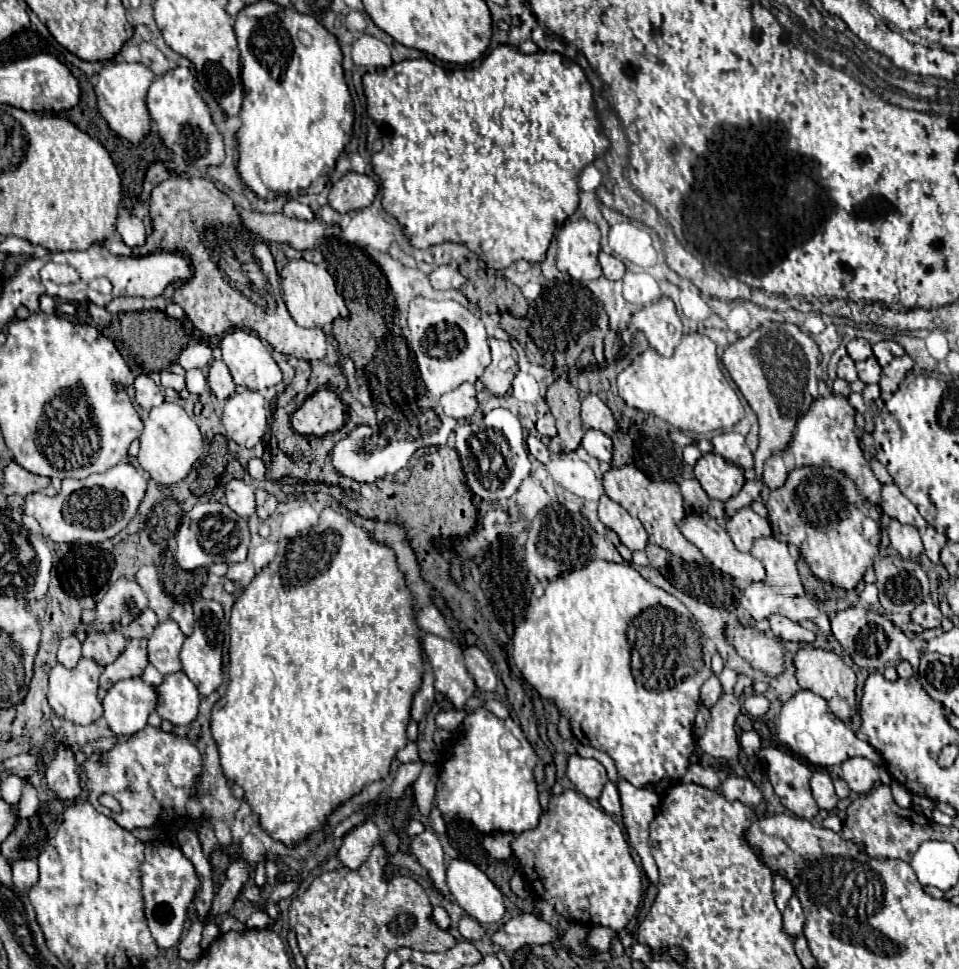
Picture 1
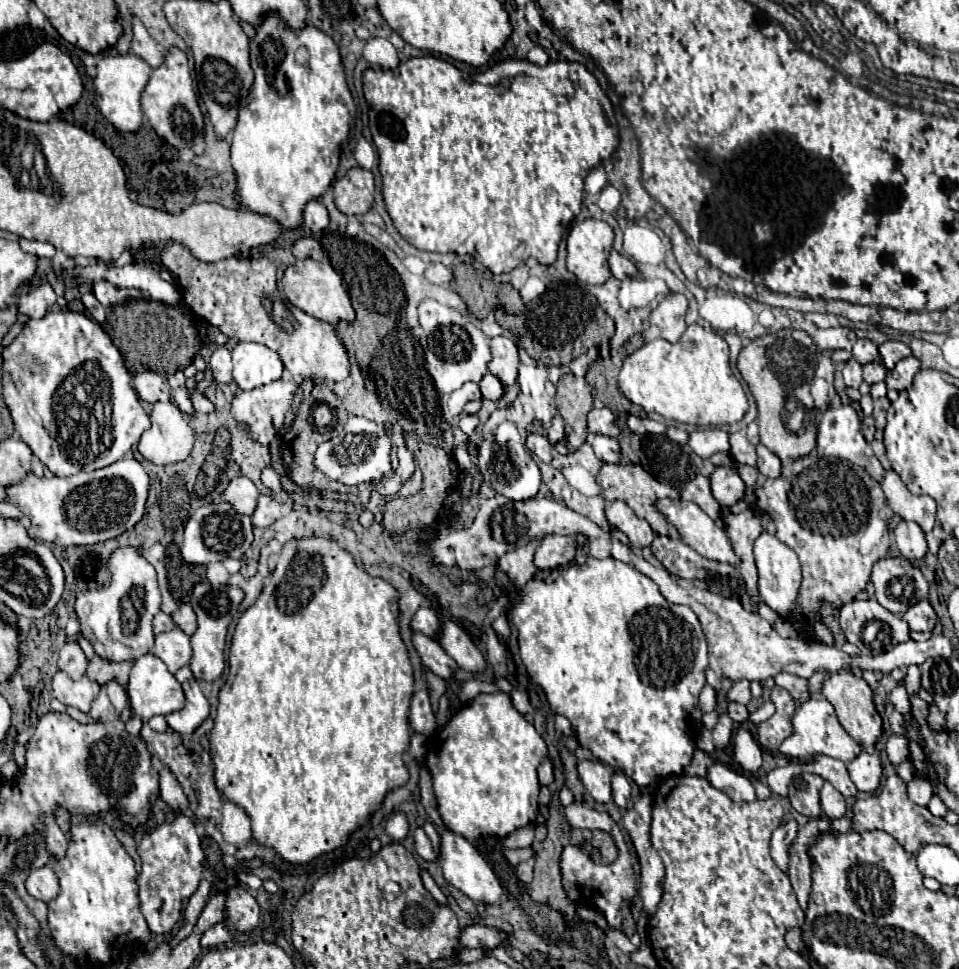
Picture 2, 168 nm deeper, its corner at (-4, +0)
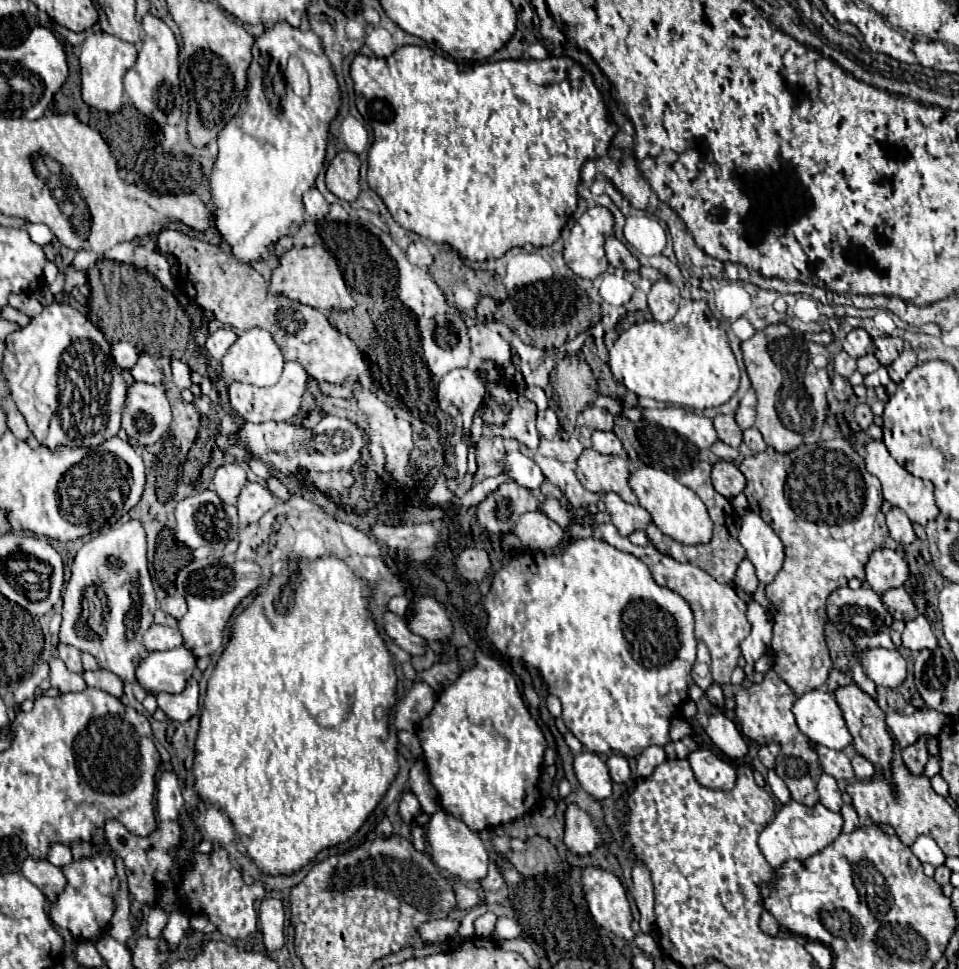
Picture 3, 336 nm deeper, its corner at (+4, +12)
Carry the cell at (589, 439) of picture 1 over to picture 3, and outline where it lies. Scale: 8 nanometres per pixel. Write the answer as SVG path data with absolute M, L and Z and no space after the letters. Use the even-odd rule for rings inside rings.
M594 430L592 432L592 448L598 450L600 454L624 454L622 442L616 438L614 432L602 432L602 430Z

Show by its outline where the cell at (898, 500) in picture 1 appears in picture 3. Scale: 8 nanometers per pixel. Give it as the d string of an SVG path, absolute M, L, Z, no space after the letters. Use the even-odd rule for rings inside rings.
M868 442L866 444L866 468L870 474L874 474L880 484L882 484L882 494L884 498L892 504L892 506L898 506L902 508L908 518L912 522L918 522L918 524L926 524L930 520L934 520L938 516L938 508L936 508L936 502L934 502L934 486L932 482L928 480L922 480L922 478L916 478L912 474L908 474L886 450L884 442Z

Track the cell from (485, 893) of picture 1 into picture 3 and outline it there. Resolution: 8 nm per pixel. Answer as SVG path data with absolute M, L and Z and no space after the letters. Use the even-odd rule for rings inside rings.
M438 808L428 822L428 842L430 842L430 854L432 860L438 868L448 872L450 876L462 880L462 882L472 882L472 880L482 880L488 872L488 852L484 848L484 842L480 840L478 834L468 830L464 822L448 814L446 810Z

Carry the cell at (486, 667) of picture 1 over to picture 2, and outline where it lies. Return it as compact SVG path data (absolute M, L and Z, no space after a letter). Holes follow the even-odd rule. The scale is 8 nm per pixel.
M446 620L442 624L438 644L456 660L456 664L468 672L484 672L486 660L482 652L474 646L472 638L456 622Z

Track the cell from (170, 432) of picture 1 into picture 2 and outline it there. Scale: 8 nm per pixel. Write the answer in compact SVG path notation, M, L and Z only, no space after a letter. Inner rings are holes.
M156 402L150 422L152 426L144 430L138 442L138 452L148 462L164 466L188 458L194 446L194 434L176 404Z

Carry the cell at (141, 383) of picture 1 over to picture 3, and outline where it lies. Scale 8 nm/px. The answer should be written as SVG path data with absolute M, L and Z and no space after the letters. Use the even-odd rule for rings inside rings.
M140 354L138 362L130 370L130 374L134 376L136 382L148 382L148 384L154 384L154 386L162 384L162 372L154 364L152 356L148 356L148 354Z

